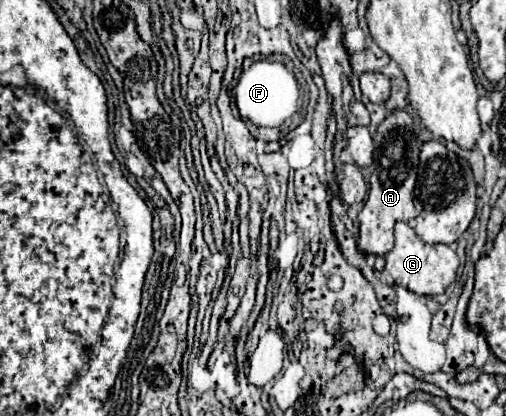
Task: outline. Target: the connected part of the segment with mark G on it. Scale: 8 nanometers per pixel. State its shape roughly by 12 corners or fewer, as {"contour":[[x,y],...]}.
{"contour":[[404,221],[386,255],[394,283],[416,295],[442,295],[458,255],[424,243]]}

